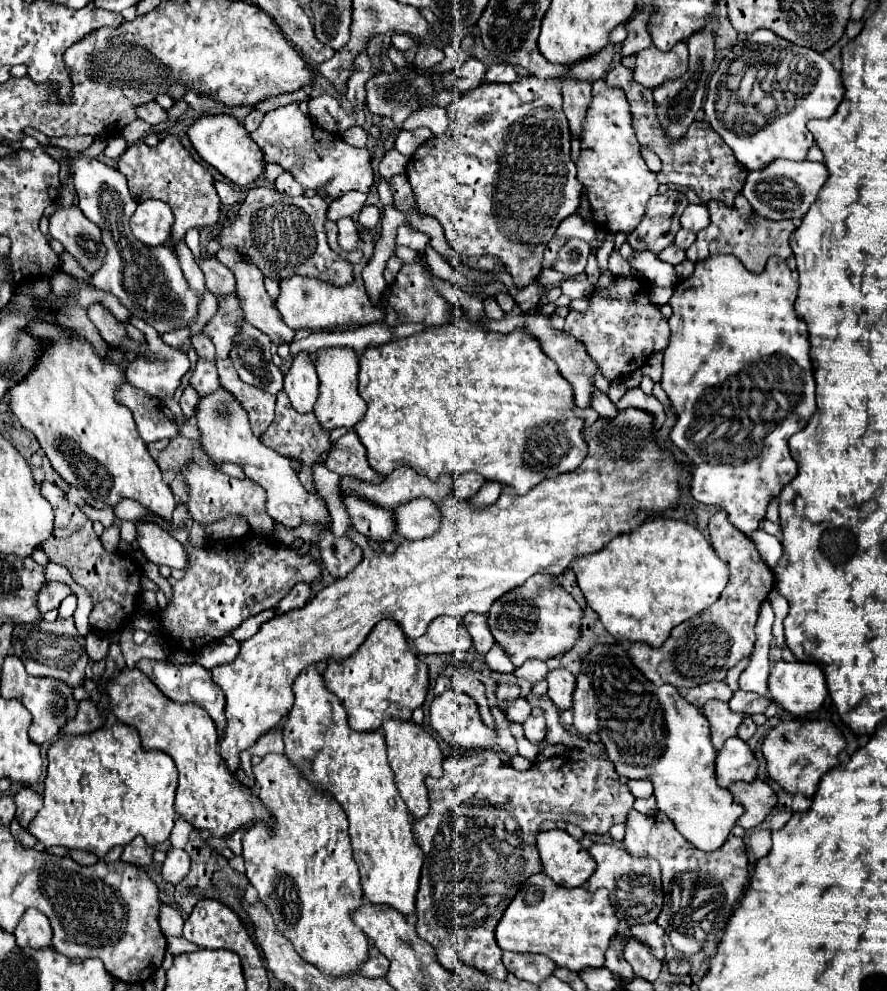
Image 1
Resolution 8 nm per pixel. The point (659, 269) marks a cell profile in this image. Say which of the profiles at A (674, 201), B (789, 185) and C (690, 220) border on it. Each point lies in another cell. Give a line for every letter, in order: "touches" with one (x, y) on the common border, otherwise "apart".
A: touches (647, 250)
B: apart
C: apart

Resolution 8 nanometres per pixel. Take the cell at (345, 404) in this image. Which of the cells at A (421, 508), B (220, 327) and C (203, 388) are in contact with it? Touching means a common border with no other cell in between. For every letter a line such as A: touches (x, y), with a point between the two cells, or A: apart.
A: apart
B: apart
C: apart

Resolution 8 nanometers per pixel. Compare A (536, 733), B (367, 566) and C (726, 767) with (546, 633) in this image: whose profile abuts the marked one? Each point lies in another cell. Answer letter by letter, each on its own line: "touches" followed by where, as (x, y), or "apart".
A: apart
B: touches (518, 586)
C: apart

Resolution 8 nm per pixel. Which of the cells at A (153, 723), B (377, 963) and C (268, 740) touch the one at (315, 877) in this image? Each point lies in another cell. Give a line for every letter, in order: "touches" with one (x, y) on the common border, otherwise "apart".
A: touches (268, 810)
B: touches (365, 960)
C: touches (272, 752)

